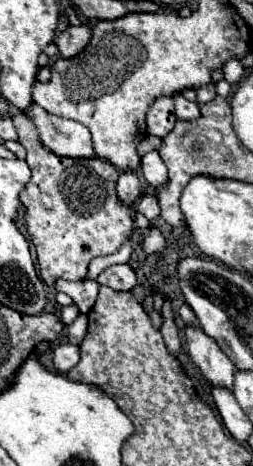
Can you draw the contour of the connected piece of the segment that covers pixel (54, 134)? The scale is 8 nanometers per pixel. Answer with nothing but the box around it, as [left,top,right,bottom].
[44,112,94,158]

